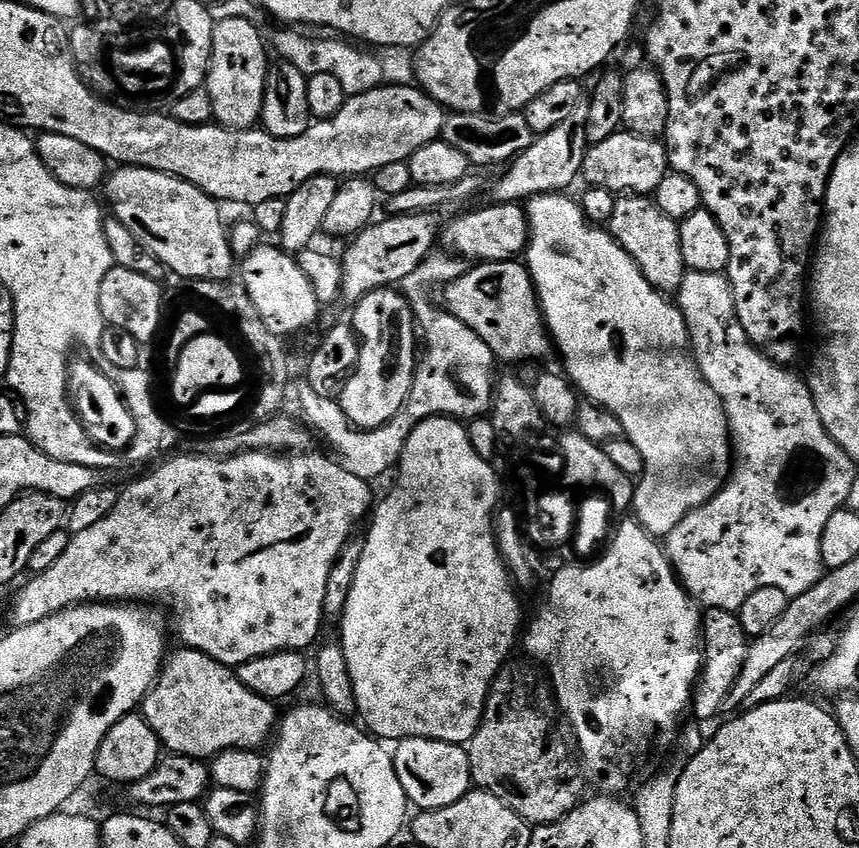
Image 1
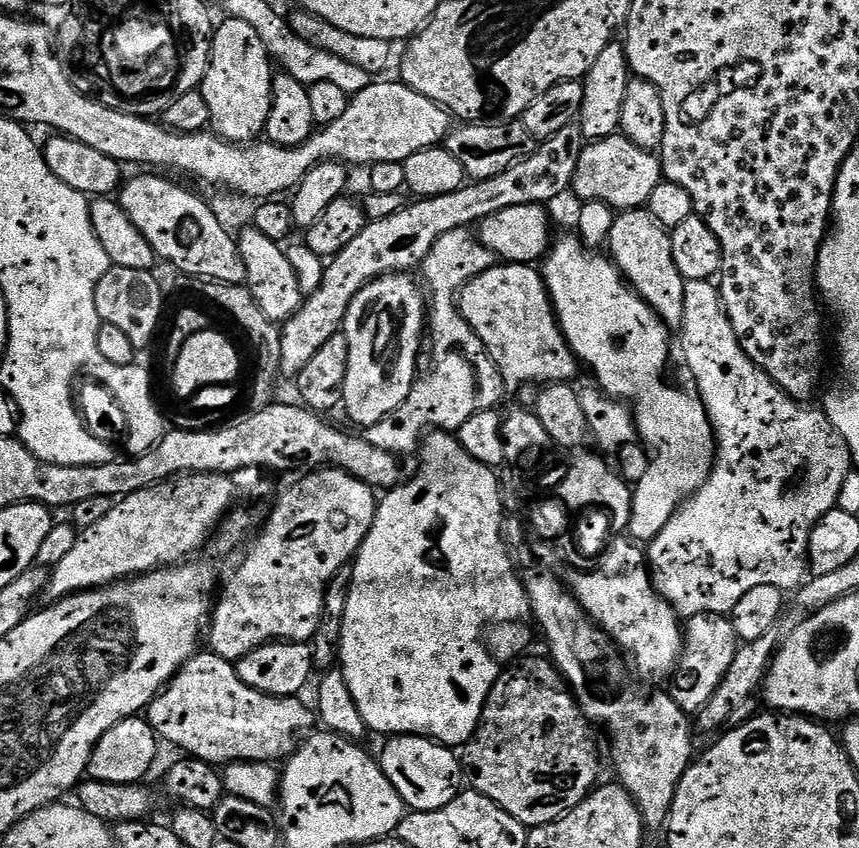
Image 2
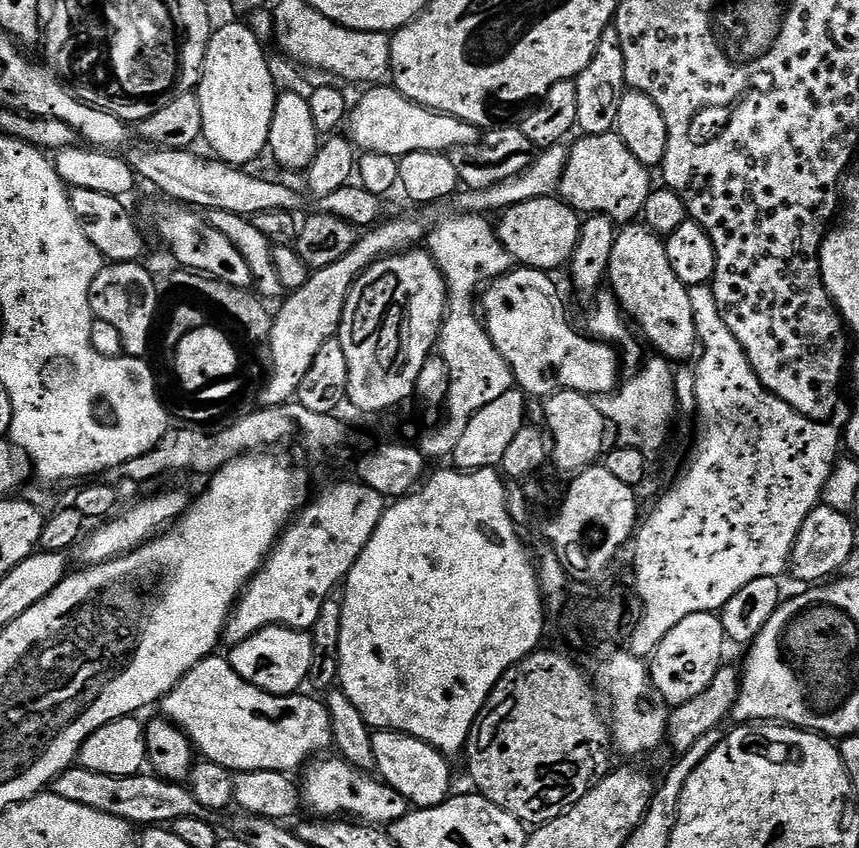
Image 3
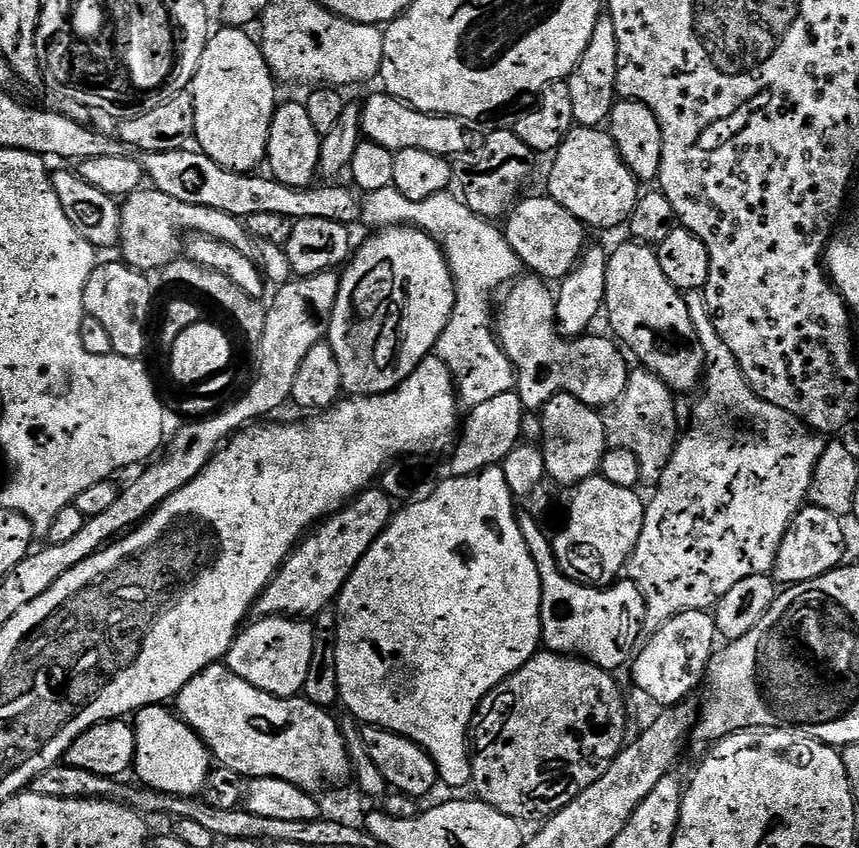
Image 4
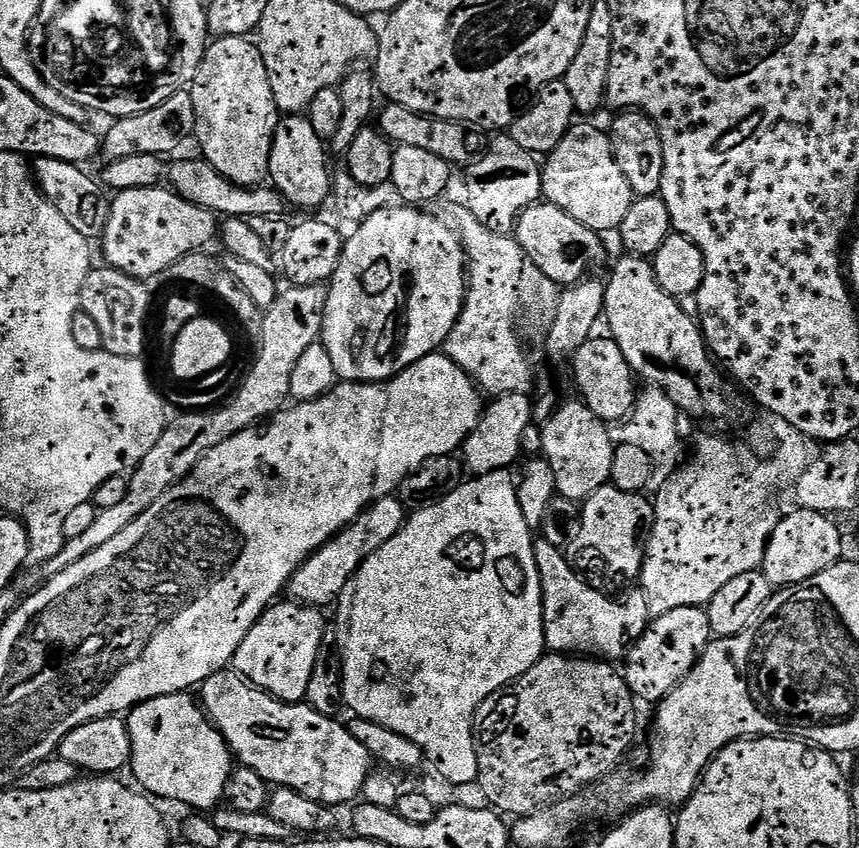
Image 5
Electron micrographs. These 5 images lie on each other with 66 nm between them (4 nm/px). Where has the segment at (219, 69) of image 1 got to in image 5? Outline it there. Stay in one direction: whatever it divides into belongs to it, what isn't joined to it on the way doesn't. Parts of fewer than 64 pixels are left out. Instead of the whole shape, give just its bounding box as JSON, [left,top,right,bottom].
[190,36,282,188]

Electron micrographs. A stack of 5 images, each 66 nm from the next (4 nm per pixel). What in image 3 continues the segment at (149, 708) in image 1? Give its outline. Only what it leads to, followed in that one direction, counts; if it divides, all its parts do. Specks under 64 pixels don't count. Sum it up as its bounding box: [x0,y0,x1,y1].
[162,654,334,774]

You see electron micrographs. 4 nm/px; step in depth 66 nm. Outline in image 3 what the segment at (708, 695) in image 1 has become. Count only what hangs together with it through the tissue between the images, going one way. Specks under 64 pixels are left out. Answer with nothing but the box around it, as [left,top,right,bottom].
[650,612,726,706]

